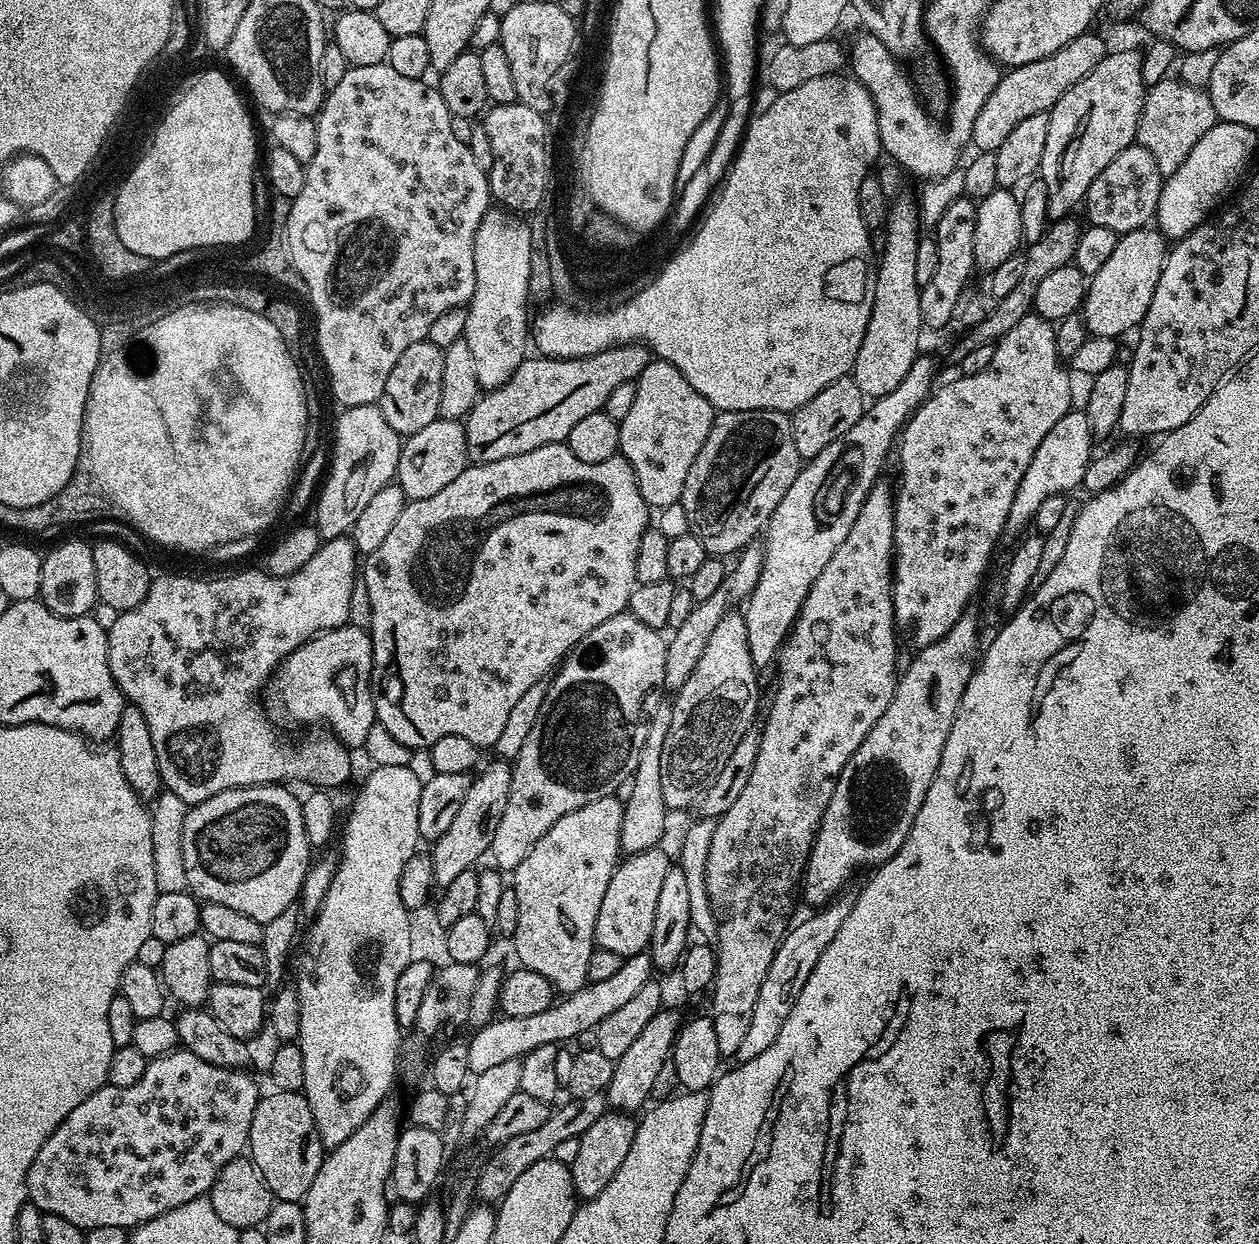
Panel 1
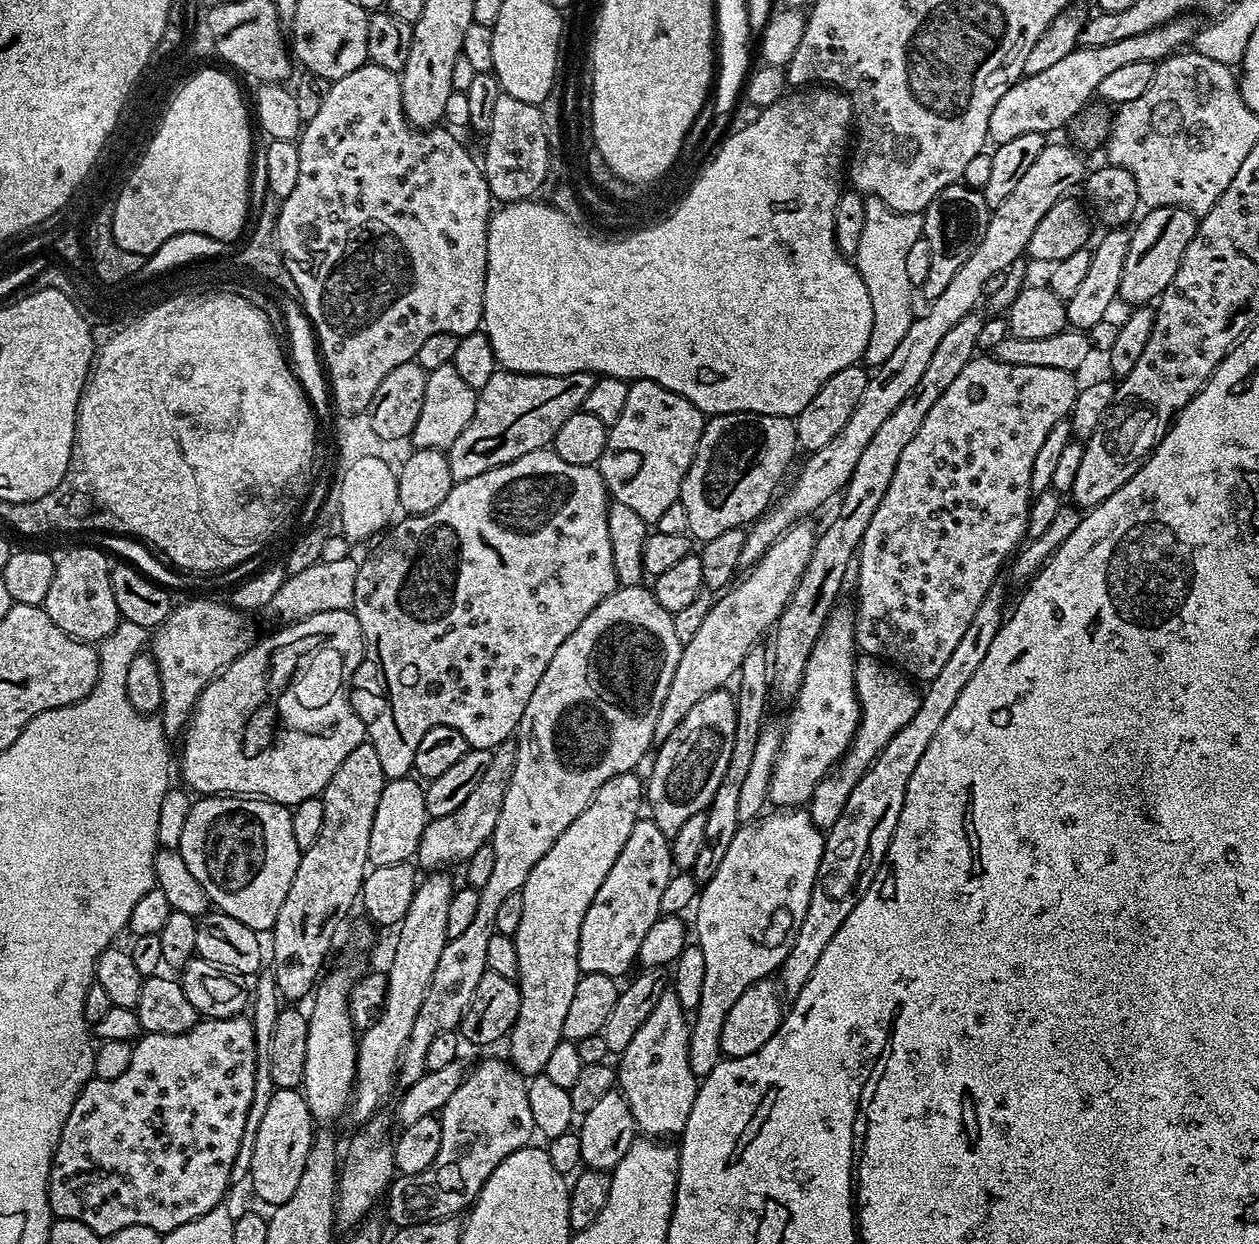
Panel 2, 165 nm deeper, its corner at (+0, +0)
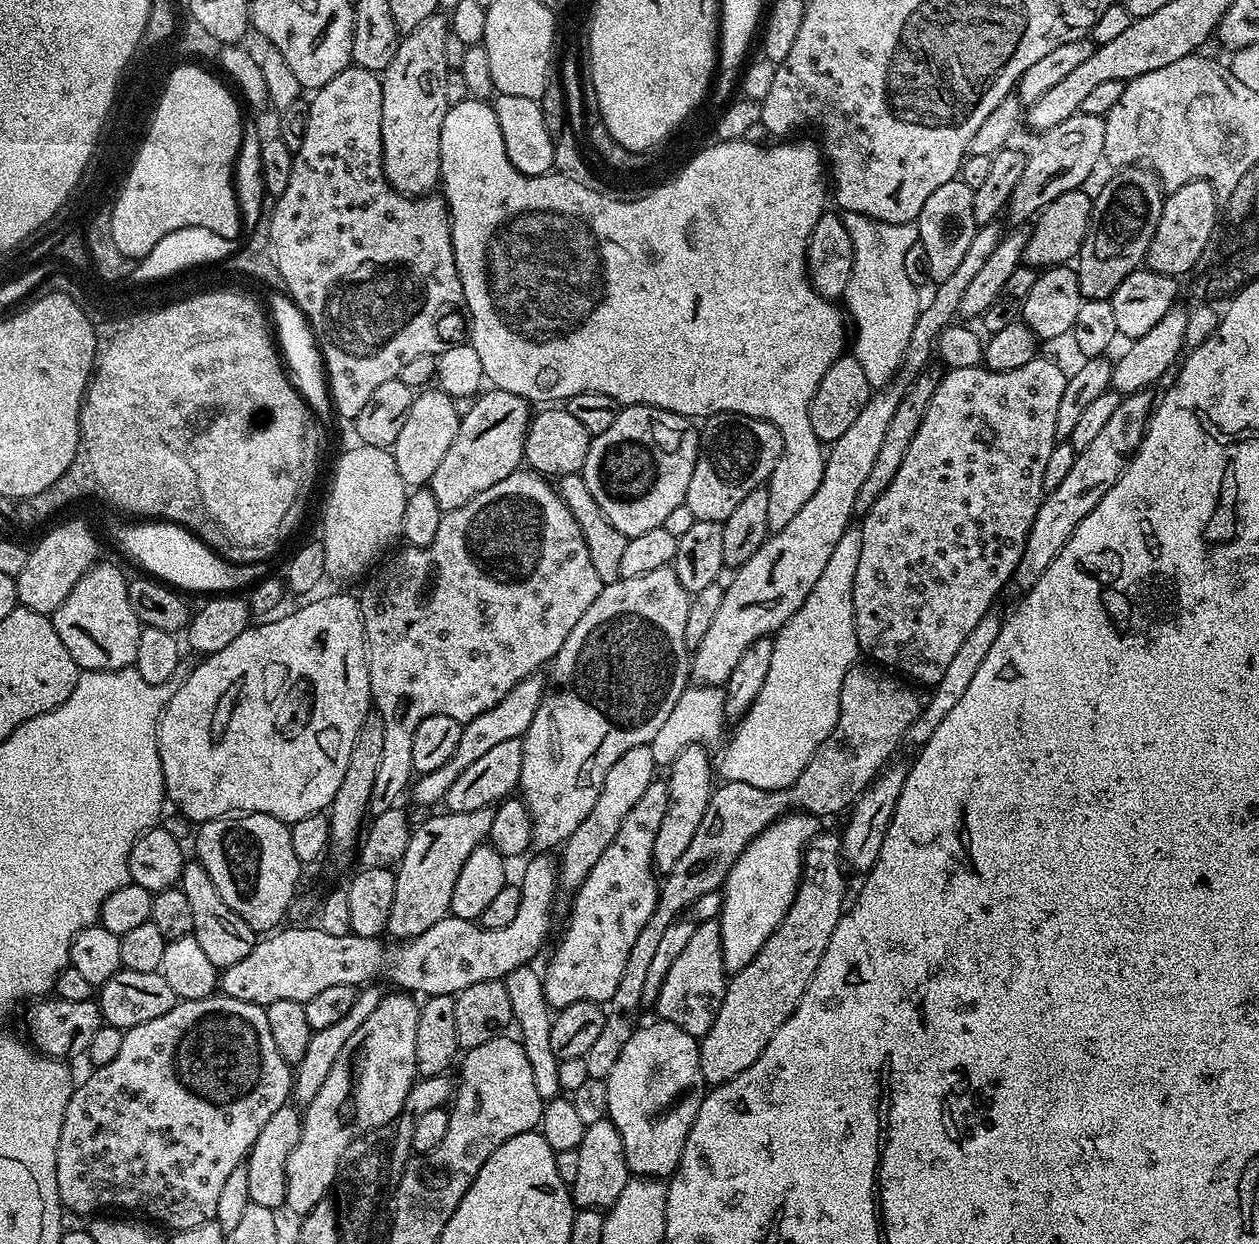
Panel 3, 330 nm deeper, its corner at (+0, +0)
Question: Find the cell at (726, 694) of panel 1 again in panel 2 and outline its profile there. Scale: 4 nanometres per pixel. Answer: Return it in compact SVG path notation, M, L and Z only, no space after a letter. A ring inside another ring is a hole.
M719 690L706 694L702 702L694 702L690 714L678 722L670 738L659 741L654 772L646 782L646 804L652 807L650 818L662 834L675 836L685 821L707 809L730 762L735 729L736 696L728 690Z

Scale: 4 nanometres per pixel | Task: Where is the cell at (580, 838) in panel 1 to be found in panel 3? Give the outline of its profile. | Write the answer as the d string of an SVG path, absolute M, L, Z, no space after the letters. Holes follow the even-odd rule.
M643 744L634 746L634 750L626 750L626 754L622 754L622 758L614 762L614 766L610 766L606 774L606 782L602 782L598 802L594 802L594 810L586 814L578 830L574 830L574 834L570 834L570 838L562 845L562 851L559 853L561 856L558 856L558 884L561 889L580 888L586 874L594 870L594 862L598 862L598 858L602 858L602 853L606 851L606 846L614 842L623 820L626 819L626 814L630 814L630 809L638 803L638 798L642 798L646 786L650 786L650 782L657 779L658 767L655 758L651 747Z

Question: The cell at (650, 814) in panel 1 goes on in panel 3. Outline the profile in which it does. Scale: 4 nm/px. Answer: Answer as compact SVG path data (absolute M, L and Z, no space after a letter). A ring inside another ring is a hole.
M996 222L979 225L974 242L970 242L954 274L935 285L936 293L932 301L929 304L927 301L921 307L914 322L914 330L910 334L910 342L906 342L906 354L896 377L889 384L875 389L842 438L831 441L824 457L822 482L818 482L818 490L814 490L810 502L806 502L806 506L802 506L802 510L798 510L798 514L794 514L794 518L787 526L782 526L782 530L771 533L764 545L754 553L754 558L735 569L733 576L736 577L727 581L718 615L714 617L710 631L702 637L702 646L694 649L690 656L690 676L697 685L724 686L734 666L737 666L738 660L750 649L751 644L779 632L784 623L800 609L802 602L806 602L810 590L814 590L814 582L822 578L822 570L826 570L826 562L830 562L830 554L834 554L838 538L842 538L844 531L853 523L858 490L862 490L862 482L866 482L878 458L878 449L886 438L894 410L898 410L898 402L902 402L912 381L917 380L920 373L929 367L928 359L933 359L936 339L959 313L966 286L970 286L978 270L982 270L990 254L994 254L994 250L1002 243L998 225Z

